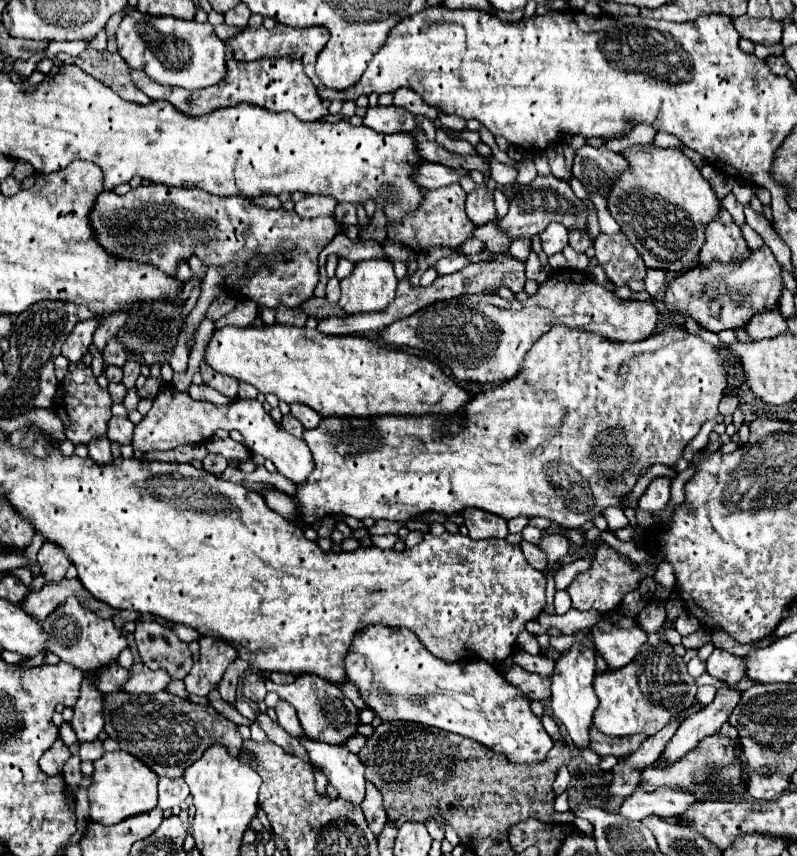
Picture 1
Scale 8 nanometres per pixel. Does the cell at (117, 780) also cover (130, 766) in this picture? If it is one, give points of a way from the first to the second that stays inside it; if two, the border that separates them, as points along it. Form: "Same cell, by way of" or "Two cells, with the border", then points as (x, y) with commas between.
Same cell, by way of (125, 775)

